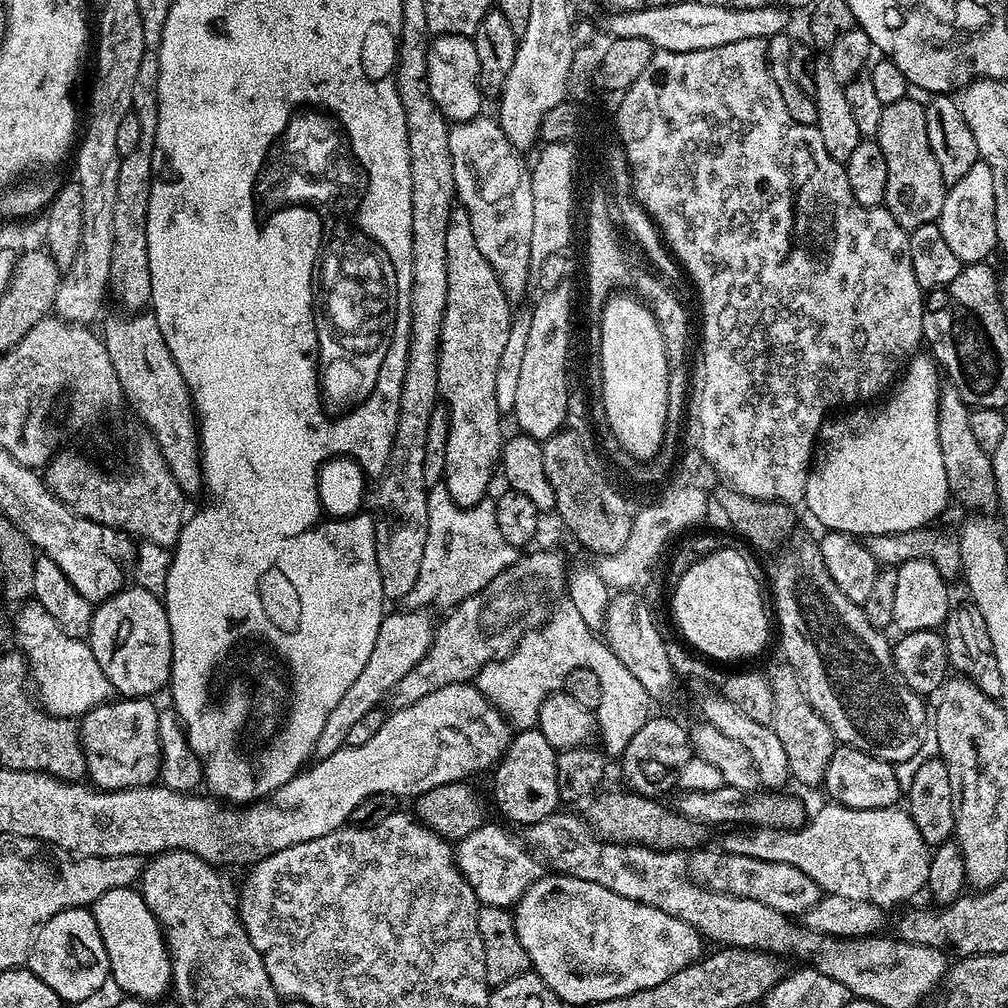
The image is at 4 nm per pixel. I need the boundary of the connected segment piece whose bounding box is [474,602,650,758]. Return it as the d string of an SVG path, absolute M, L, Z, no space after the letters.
M564 602L561 608L553 607L548 619L539 628L525 632L516 649L504 660L494 660L491 664L486 665L476 675L474 683L476 689L502 713L513 729L523 730L537 727L536 719L542 702L546 702L548 696L561 691L568 677L577 670L583 670L595 676L599 683L599 702L594 709L598 738L600 736L602 740L600 744L604 754L610 758L618 758L626 750L626 746L630 746L630 740L634 738L634 734L638 734L638 730L642 730L642 726L647 722L650 715L650 709L648 709L650 698L642 687L642 682L638 682L638 678L634 678L634 674L630 674L630 670L626 670L626 666L618 662L618 658L594 629L586 626L586 622L582 622L582 614L574 610L571 602Z

